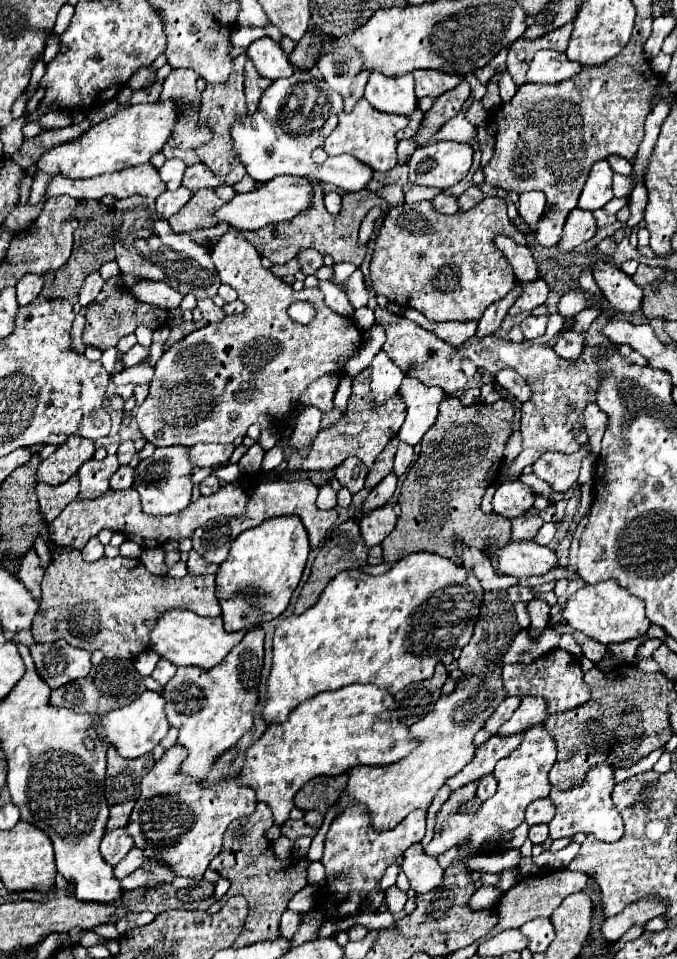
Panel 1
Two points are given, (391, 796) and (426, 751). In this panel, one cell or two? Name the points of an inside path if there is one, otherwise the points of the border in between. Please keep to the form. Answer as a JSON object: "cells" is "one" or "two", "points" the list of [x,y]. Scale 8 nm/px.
{"cells":"one","points":[[420,775]]}

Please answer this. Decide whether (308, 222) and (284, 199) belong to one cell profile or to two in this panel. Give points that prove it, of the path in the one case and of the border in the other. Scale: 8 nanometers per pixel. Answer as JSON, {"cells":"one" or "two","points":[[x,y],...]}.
{"cells":"two","points":[[241,232],[243,230],[258,231],[258,229],[262,229],[275,222],[293,221],[294,217],[308,212],[308,209],[315,206],[313,182]]}

